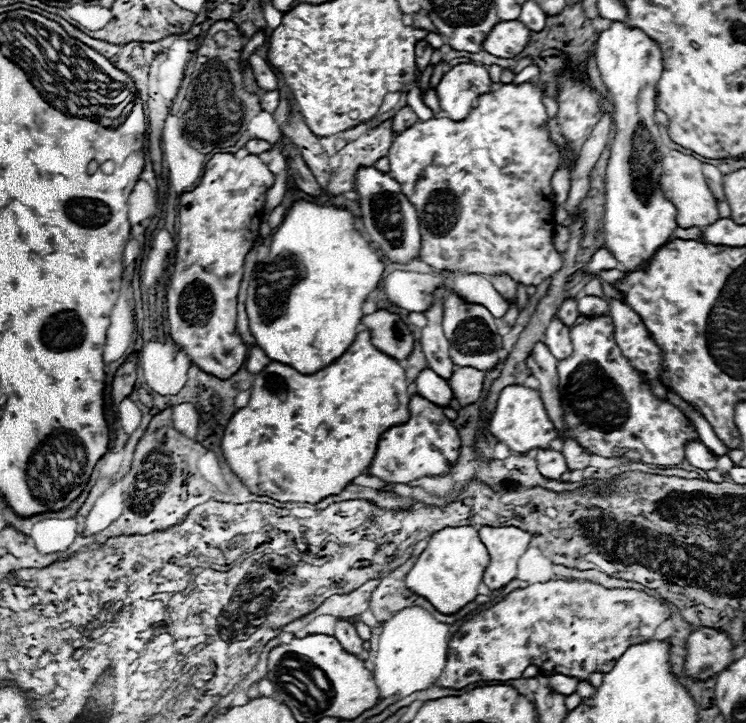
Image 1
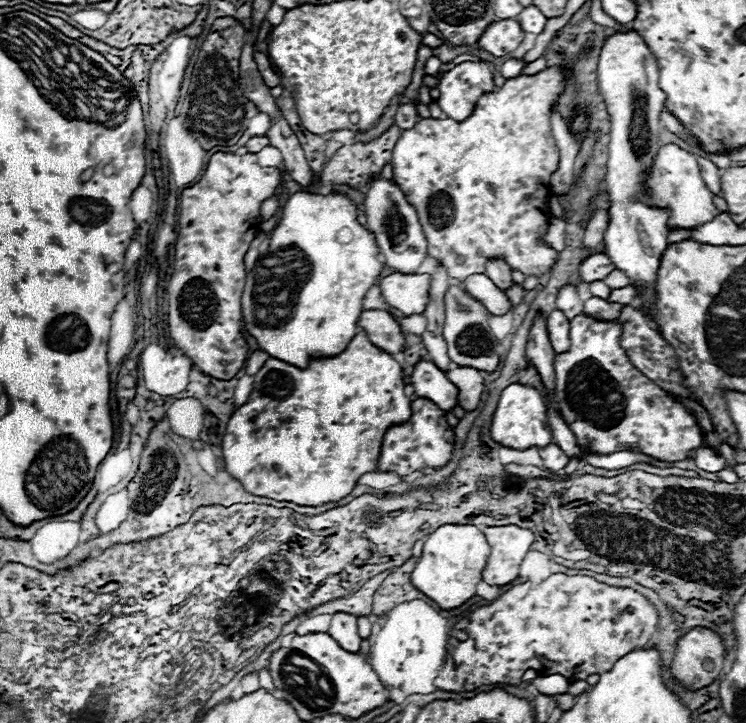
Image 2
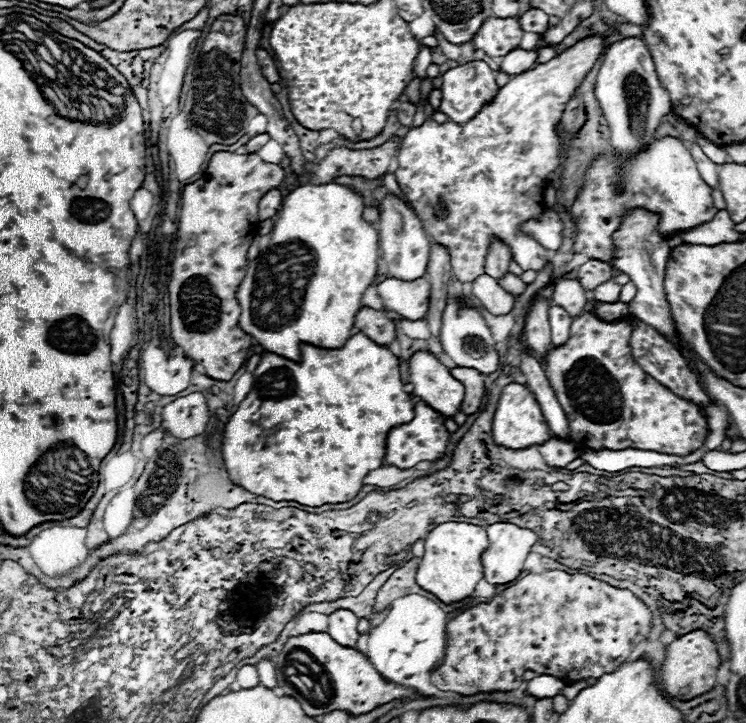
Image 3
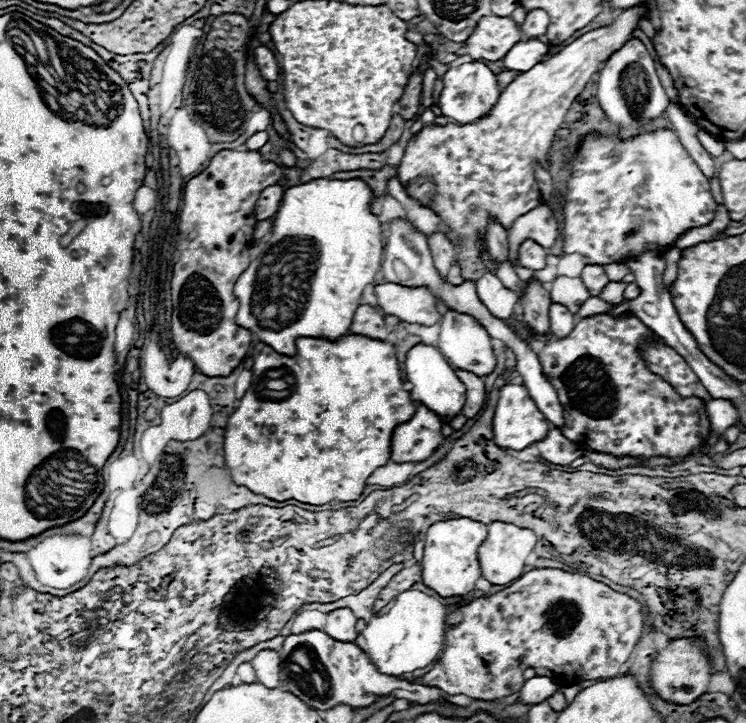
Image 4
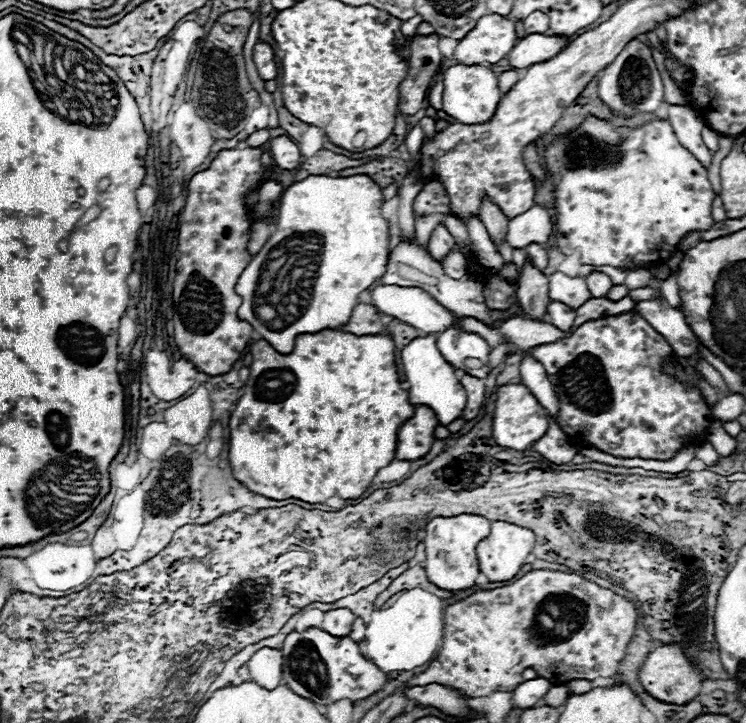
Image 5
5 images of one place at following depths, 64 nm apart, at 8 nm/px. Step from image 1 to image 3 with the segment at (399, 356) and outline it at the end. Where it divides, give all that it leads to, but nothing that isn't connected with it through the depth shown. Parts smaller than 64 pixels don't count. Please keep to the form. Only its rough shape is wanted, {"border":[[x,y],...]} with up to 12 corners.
{"border":[[360,308],[354,328],[390,346],[396,324],[386,310]]}

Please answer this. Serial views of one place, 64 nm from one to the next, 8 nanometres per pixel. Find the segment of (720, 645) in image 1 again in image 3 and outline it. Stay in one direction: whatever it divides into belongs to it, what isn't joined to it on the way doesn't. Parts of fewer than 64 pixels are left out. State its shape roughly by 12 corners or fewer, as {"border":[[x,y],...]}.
{"border":[[704,630],[668,644],[668,696],[690,700],[716,684],[720,654]]}

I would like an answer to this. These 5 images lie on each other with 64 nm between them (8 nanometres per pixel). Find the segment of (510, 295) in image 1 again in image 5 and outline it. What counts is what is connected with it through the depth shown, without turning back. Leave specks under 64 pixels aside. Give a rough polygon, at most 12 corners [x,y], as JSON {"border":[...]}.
{"border":[[488,198],[480,220],[496,248],[506,238],[506,216]]}

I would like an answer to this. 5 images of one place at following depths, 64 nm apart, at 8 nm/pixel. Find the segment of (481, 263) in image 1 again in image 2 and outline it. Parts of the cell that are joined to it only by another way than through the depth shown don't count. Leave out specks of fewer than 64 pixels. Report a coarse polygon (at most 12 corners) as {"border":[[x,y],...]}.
{"border":[[558,68],[398,138],[392,178],[448,276],[524,276],[560,162]]}

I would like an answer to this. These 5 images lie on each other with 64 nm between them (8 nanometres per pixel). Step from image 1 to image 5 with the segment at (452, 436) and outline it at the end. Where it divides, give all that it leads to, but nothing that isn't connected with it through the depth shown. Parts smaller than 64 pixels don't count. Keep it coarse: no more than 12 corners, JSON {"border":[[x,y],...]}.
{"border":[[418,406],[398,430],[396,460],[418,460],[436,442],[436,414]]}

